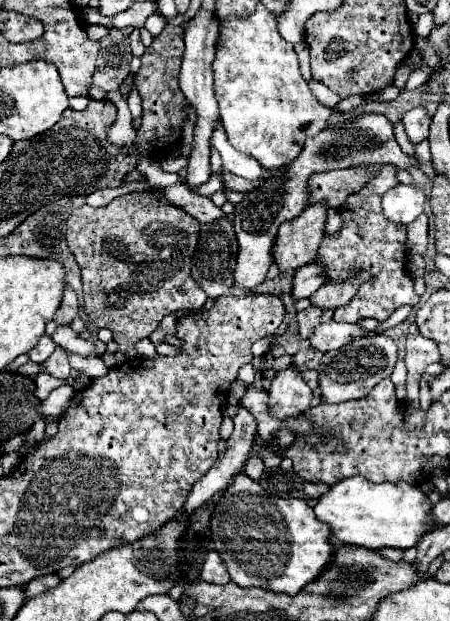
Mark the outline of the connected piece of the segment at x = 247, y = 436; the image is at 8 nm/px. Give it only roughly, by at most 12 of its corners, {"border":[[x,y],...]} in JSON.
{"border":[[246,408],[234,416],[210,472],[194,484],[184,504],[188,514],[230,484],[250,458],[256,418]]}

